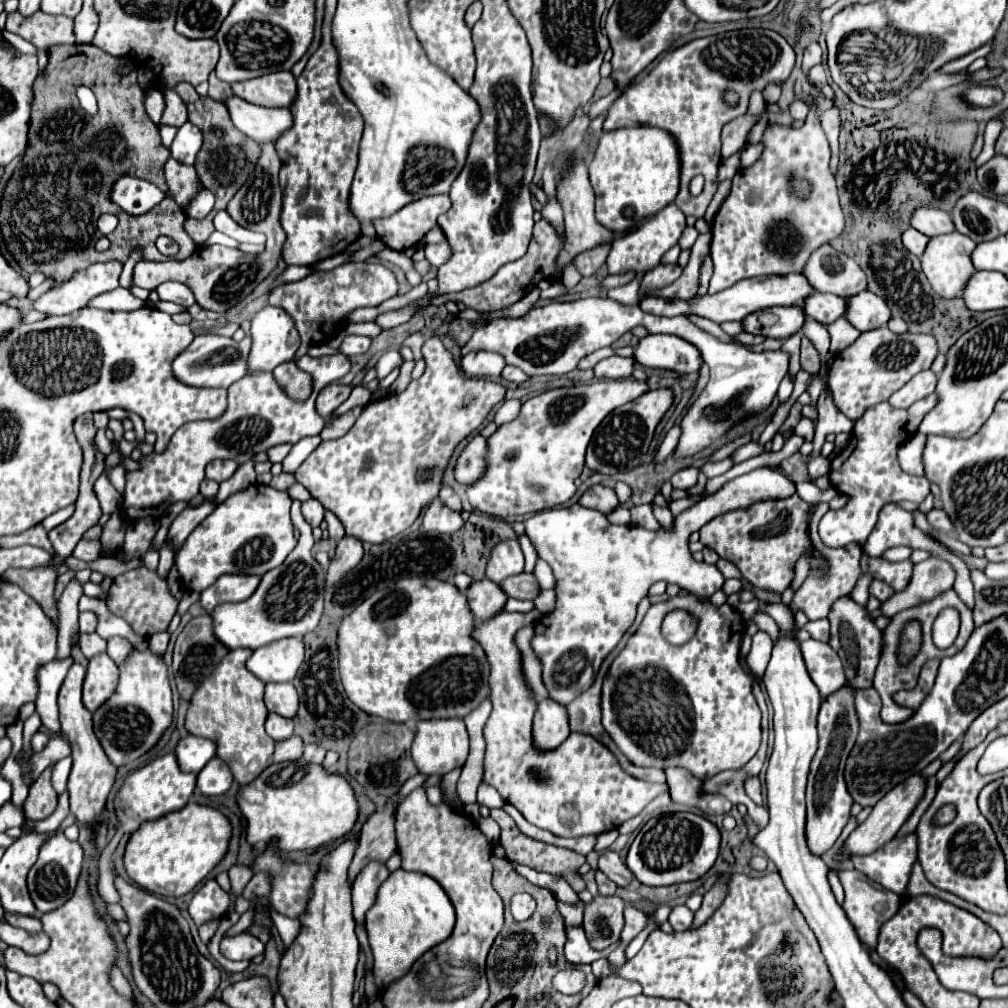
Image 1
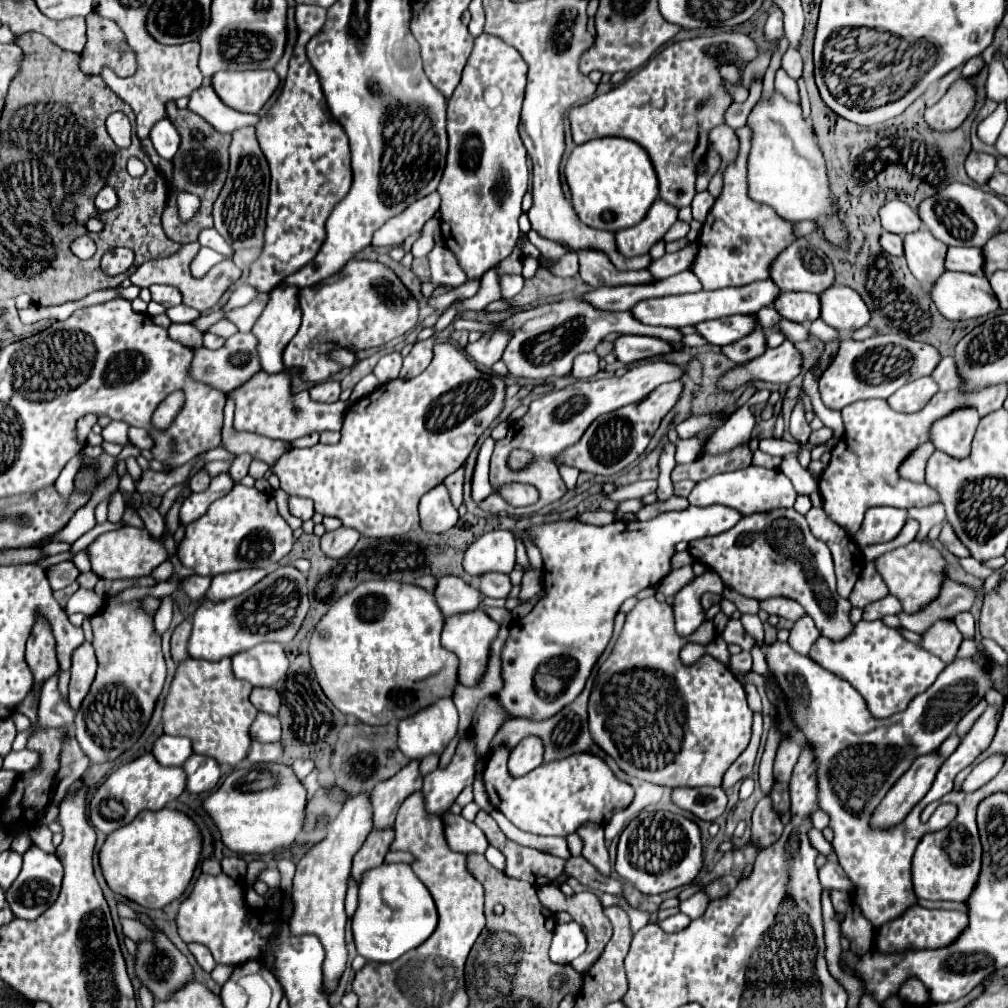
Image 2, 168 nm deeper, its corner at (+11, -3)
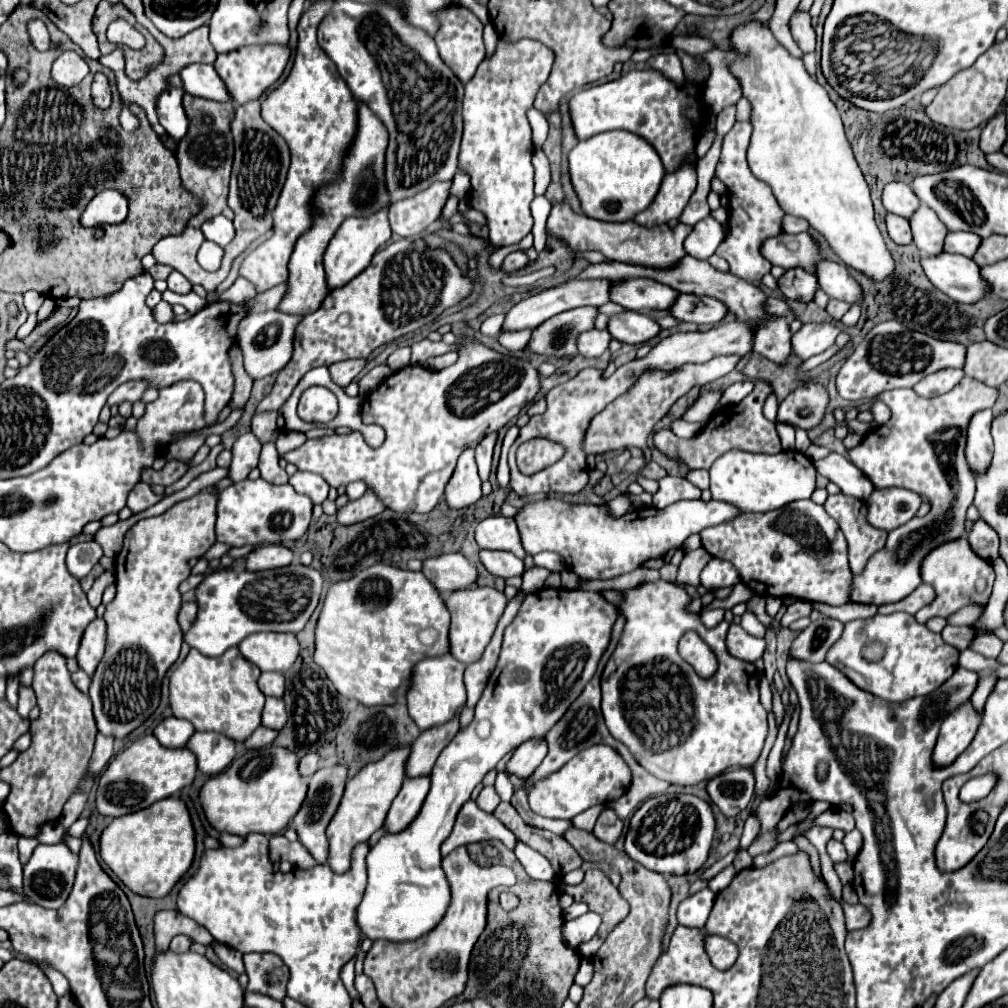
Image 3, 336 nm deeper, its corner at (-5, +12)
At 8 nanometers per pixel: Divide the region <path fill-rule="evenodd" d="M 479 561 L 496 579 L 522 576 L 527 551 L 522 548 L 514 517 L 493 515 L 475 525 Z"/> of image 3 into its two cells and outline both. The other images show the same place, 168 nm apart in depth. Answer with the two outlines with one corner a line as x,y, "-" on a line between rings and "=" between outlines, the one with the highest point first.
493,515
481,520
475,525
475,541
479,549
513,552
521,560
528,555
522,548
514,517
=
479,549
479,561
496,579
522,576
524,572
523,560
509,551

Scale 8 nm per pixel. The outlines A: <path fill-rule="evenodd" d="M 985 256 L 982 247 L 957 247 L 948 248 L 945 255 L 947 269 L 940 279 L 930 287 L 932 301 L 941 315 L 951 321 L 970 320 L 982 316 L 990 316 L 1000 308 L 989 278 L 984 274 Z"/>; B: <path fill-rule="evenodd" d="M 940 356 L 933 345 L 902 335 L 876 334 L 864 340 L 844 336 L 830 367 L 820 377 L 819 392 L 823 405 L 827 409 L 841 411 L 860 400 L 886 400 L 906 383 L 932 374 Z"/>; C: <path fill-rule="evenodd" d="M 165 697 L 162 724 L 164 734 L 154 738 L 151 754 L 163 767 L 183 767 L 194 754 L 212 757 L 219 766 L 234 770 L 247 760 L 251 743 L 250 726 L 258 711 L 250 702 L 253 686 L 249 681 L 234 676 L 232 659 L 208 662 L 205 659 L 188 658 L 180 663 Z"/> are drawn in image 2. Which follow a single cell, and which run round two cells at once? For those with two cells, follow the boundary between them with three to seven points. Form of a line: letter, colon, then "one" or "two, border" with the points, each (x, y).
A: two, border (947, 270), (965, 272), (982, 274)
B: one
C: two, border (164, 734), (185, 736), (190, 741), (194, 752)

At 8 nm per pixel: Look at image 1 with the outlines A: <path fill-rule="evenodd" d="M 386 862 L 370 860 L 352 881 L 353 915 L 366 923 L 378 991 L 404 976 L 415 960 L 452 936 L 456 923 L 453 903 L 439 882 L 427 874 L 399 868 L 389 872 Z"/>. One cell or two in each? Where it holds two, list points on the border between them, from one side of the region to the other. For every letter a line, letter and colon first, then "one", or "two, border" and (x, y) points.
A: two, border (390, 873), (378, 887), (373, 903), (365, 912), (364, 921)

